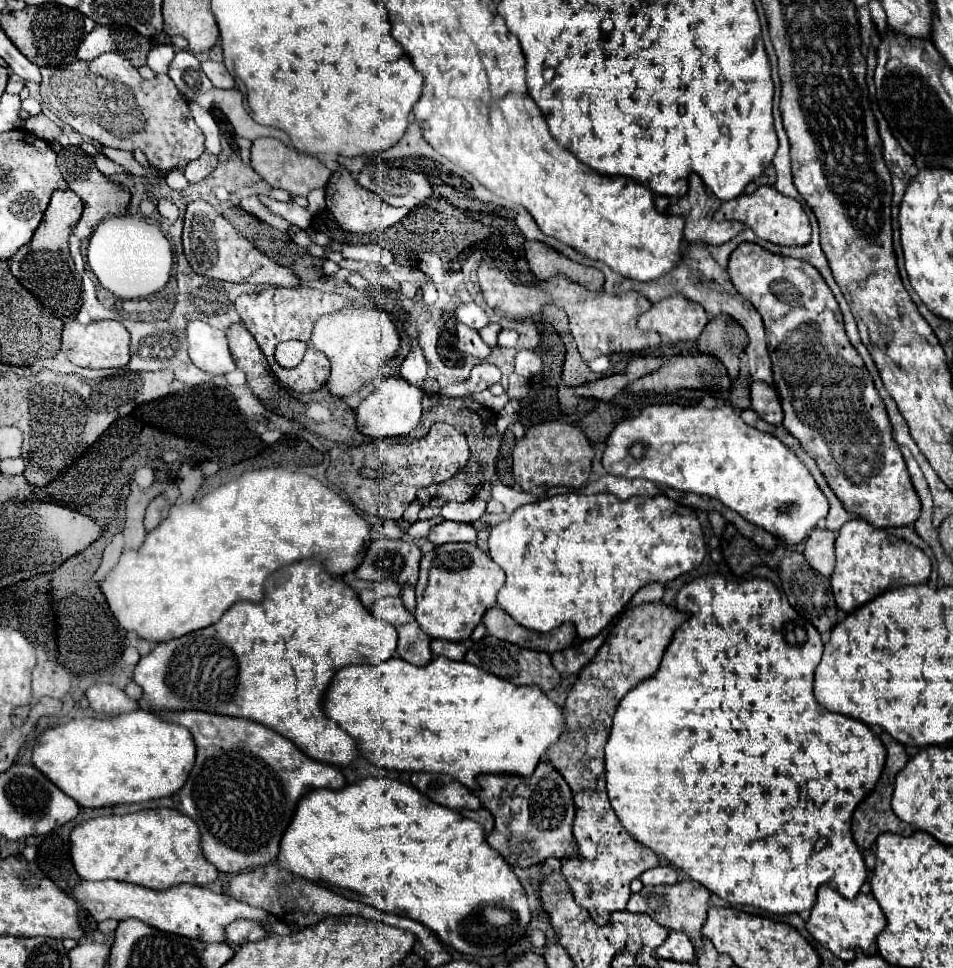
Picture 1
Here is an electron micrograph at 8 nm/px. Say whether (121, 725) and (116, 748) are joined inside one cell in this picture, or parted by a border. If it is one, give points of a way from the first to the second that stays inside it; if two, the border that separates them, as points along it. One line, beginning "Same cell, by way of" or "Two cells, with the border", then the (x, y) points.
Same cell, by way of (121, 736)

